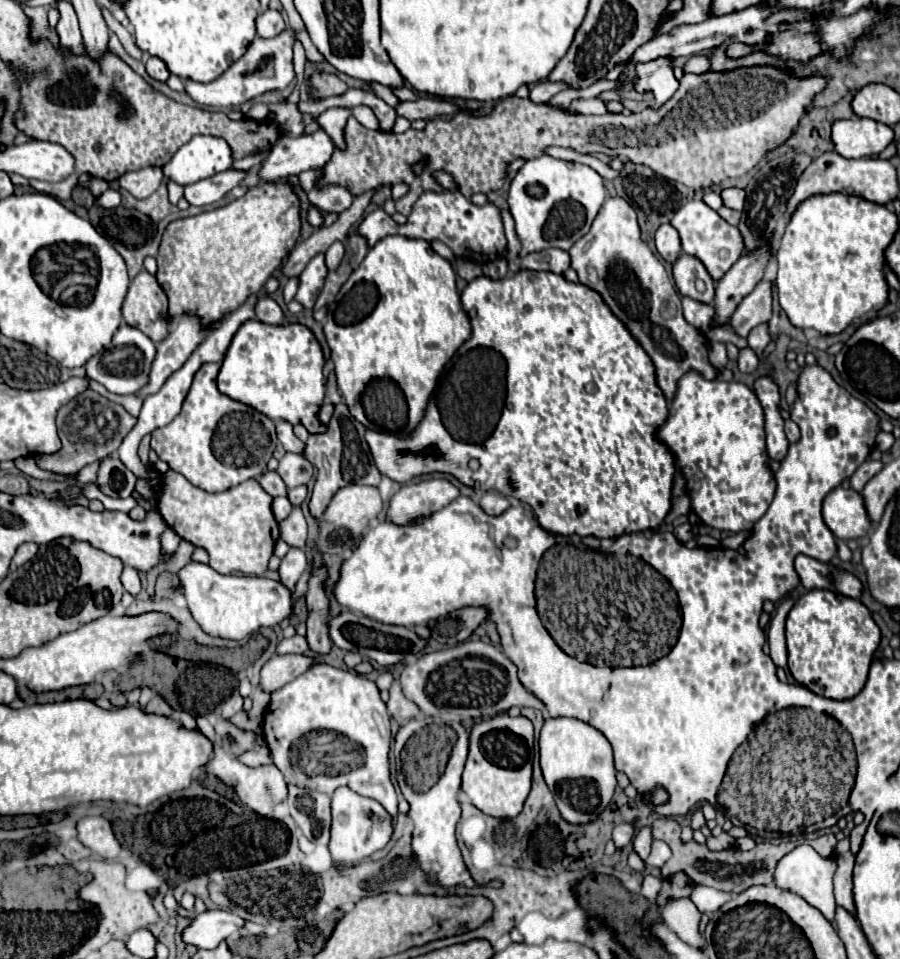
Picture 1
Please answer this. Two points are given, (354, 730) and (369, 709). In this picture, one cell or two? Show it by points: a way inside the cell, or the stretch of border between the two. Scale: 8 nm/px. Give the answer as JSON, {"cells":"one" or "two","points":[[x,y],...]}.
{"cells":"one","points":[[362,721]]}

